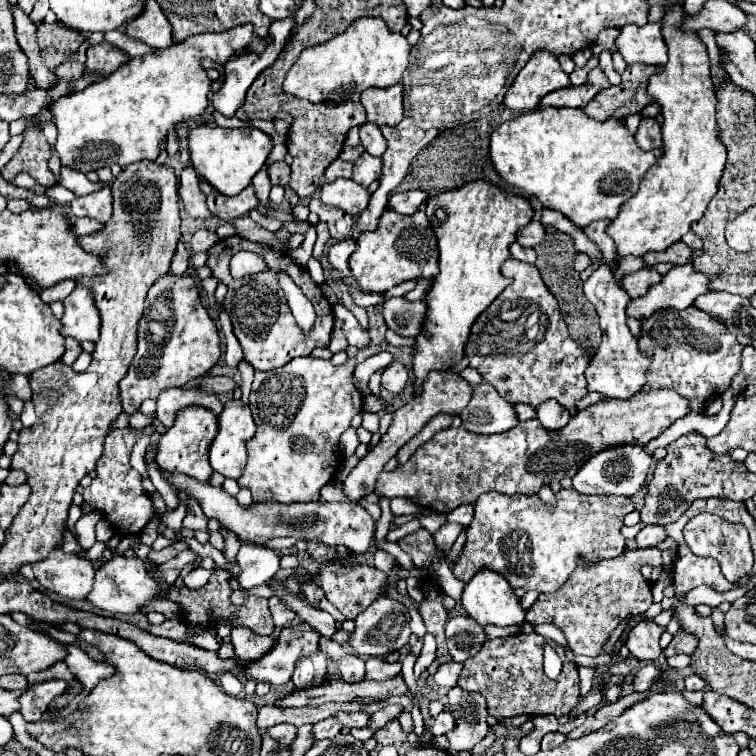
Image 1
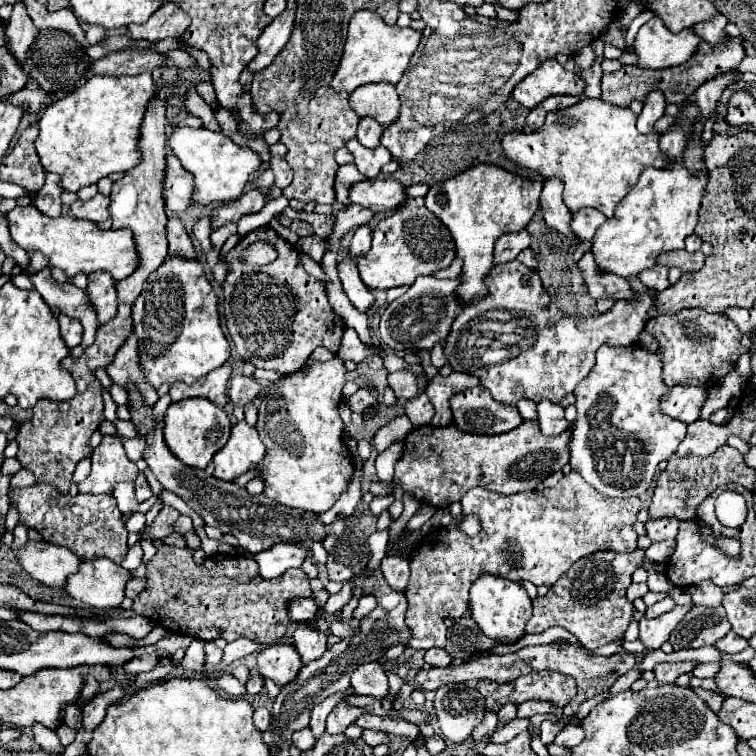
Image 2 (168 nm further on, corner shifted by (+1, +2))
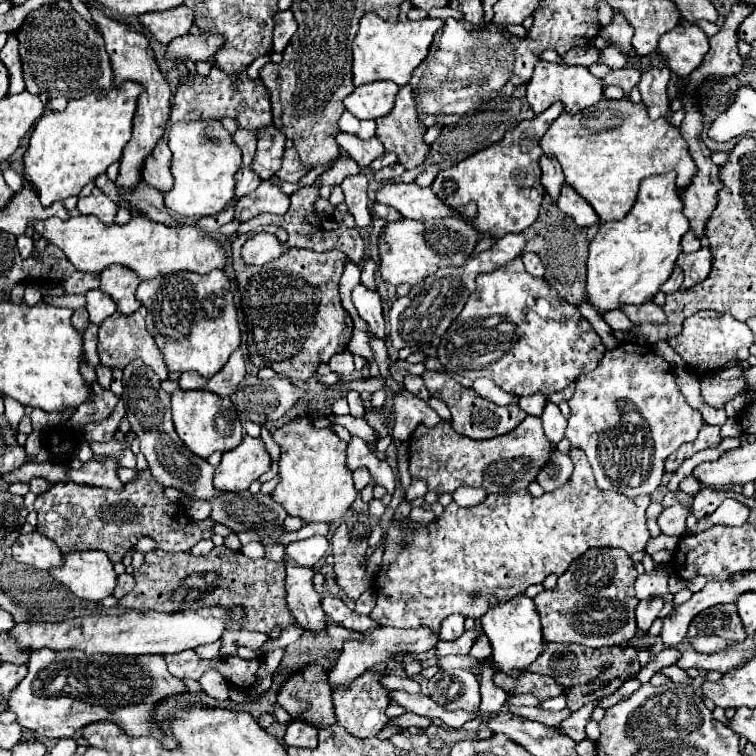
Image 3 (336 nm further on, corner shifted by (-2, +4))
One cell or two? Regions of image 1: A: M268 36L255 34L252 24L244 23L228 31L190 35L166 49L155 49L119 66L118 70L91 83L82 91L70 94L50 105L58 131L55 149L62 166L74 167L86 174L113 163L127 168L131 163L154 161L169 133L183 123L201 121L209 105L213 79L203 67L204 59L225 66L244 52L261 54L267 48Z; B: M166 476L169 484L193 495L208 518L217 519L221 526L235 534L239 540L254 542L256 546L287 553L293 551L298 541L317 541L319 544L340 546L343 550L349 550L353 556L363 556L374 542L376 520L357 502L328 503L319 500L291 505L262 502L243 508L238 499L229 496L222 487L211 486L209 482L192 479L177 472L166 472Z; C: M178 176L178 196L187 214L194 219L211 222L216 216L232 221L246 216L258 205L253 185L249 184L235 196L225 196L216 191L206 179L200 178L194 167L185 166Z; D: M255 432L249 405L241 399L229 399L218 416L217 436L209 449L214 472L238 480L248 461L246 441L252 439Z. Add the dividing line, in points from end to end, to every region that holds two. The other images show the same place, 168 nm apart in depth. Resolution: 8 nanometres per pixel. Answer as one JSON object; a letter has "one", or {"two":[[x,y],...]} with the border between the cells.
{"A":"one","B":"one","C":{"two":[[200,178],[198,182],[200,190],[205,196],[207,209],[213,216]]},"D":"one"}

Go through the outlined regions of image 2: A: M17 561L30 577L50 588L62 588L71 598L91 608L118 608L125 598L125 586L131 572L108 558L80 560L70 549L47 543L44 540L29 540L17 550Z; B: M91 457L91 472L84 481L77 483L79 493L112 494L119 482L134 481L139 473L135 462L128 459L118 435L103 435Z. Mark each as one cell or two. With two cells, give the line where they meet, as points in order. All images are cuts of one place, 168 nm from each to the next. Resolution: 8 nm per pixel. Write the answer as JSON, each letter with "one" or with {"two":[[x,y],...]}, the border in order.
{"A":{"two":[[81,560],[77,570],[65,579],[62,588]]},"B":"one"}

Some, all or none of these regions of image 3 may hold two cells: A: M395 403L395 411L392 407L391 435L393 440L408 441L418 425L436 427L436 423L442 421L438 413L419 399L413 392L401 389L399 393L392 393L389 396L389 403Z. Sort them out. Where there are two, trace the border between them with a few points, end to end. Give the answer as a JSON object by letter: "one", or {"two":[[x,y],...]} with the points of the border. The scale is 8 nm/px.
{"A":"one"}

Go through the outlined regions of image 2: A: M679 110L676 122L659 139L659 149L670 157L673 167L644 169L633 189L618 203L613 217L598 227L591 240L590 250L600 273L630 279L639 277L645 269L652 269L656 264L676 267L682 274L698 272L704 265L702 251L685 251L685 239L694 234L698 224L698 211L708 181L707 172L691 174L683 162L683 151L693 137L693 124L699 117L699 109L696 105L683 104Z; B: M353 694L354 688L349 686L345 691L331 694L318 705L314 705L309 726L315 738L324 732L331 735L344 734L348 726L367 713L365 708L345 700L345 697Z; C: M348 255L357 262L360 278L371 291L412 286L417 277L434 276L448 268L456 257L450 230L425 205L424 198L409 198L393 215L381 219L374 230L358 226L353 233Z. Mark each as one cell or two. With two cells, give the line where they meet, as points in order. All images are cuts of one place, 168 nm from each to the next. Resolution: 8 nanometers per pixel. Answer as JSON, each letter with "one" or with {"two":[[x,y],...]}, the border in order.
{"A":{"two":[[684,250],[675,249],[662,253],[656,258],[657,263]]},"B":{"two":[[344,700],[327,715],[324,724],[325,731]]},"C":{"two":[[373,231],[371,233],[370,247],[356,260]]}}

